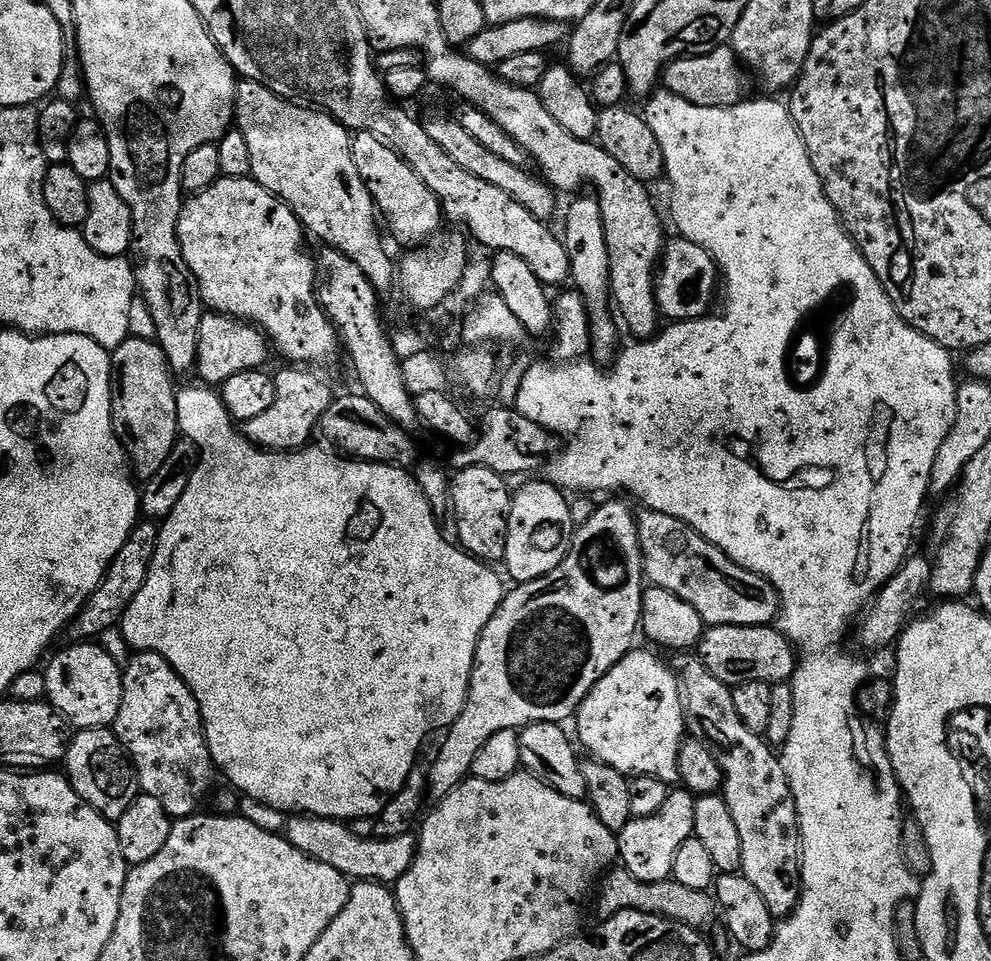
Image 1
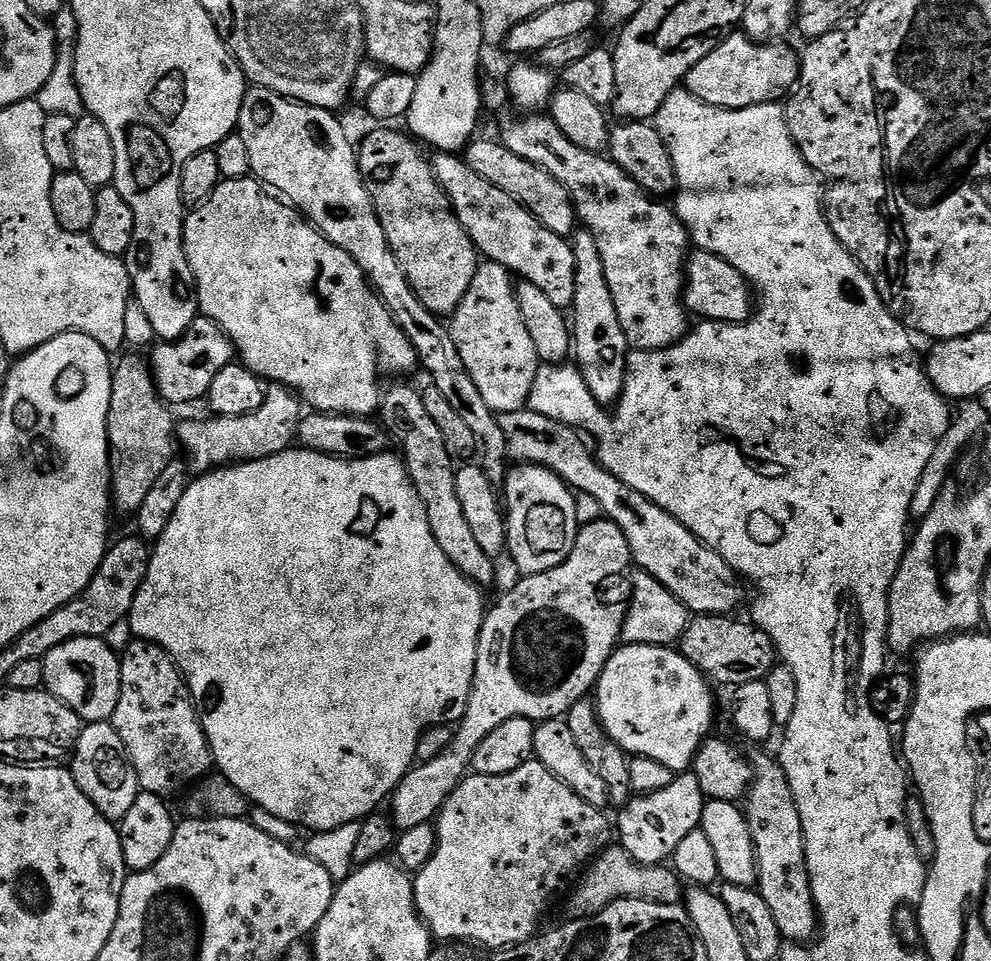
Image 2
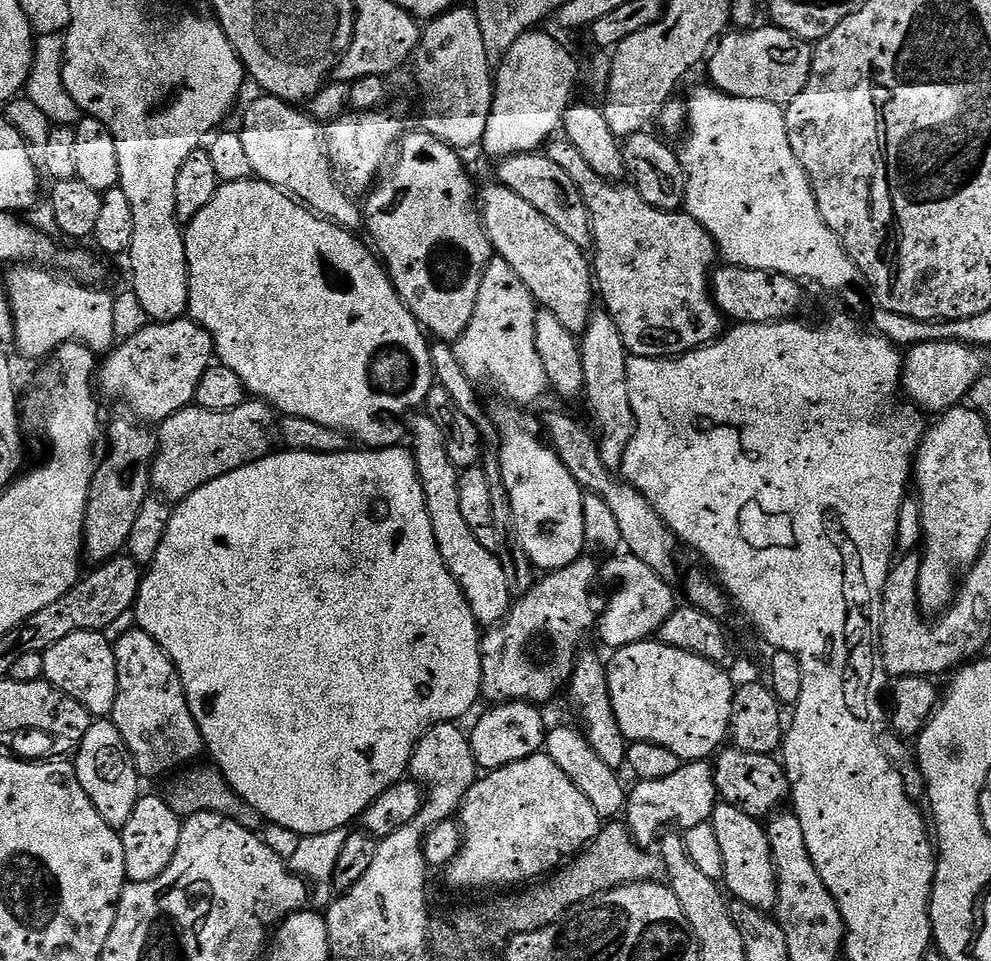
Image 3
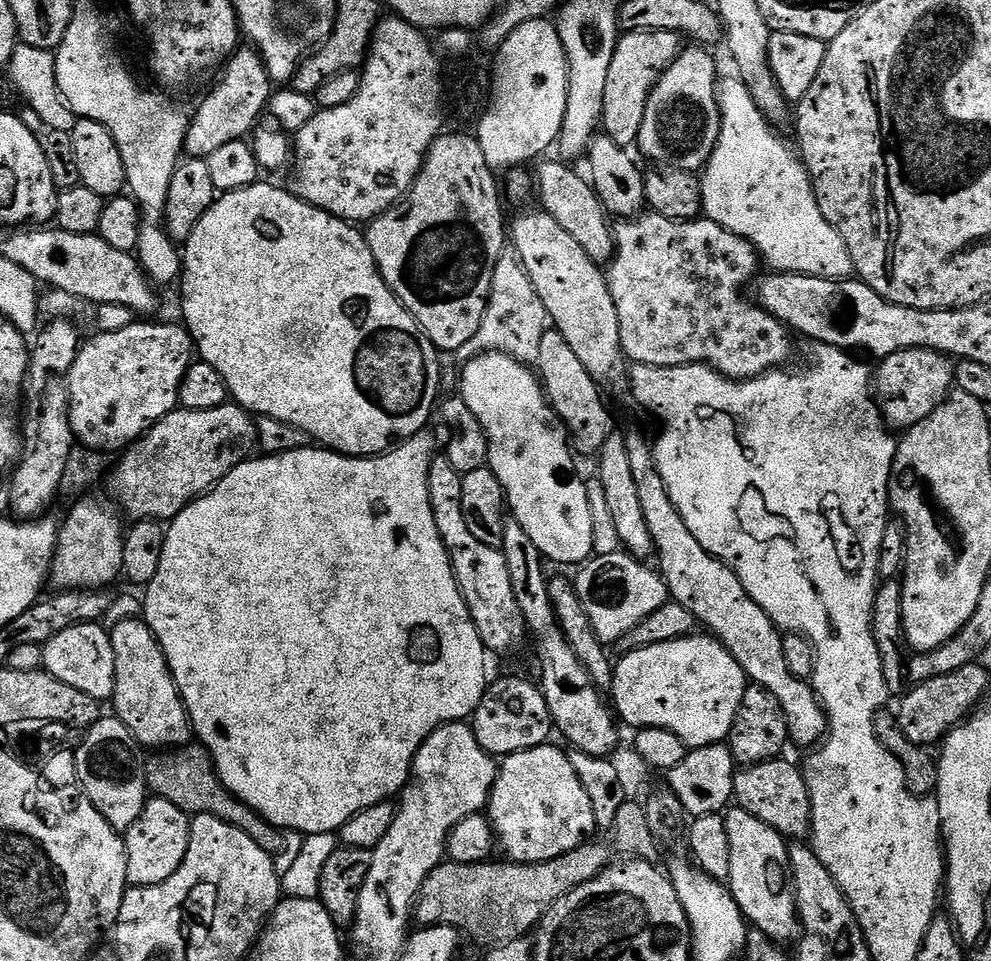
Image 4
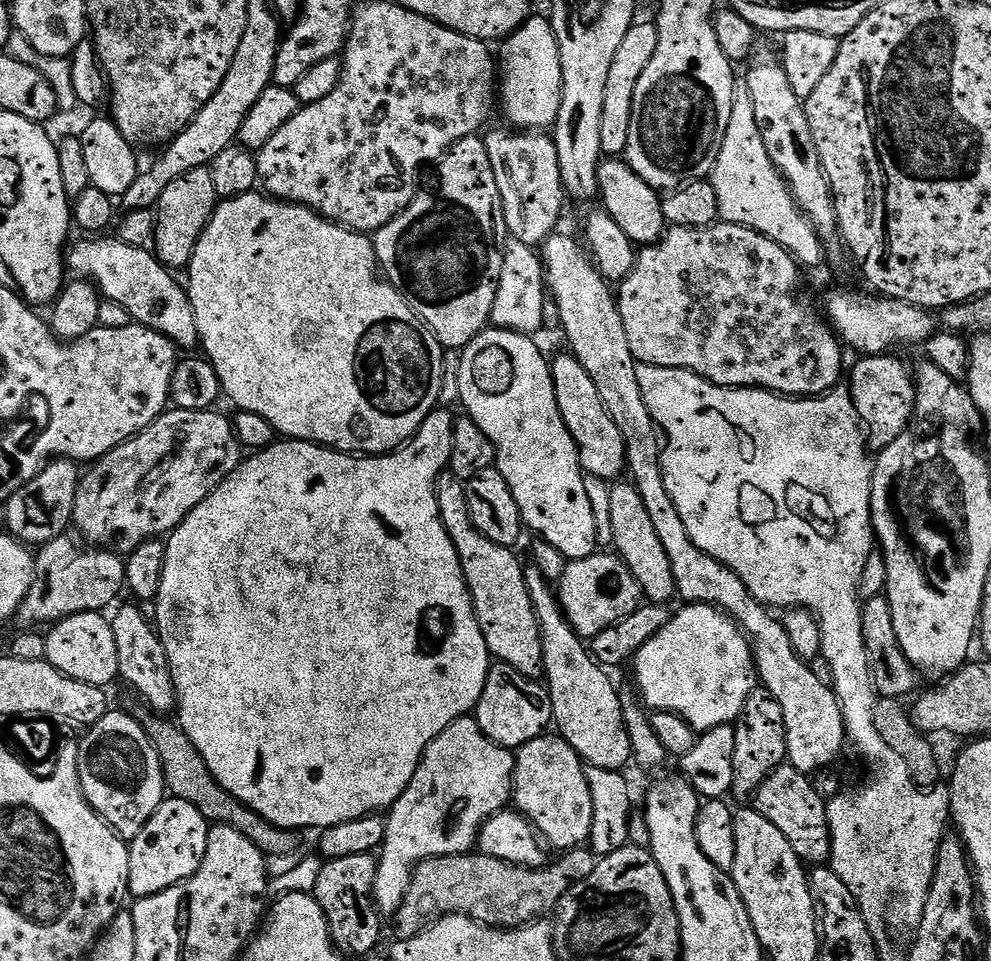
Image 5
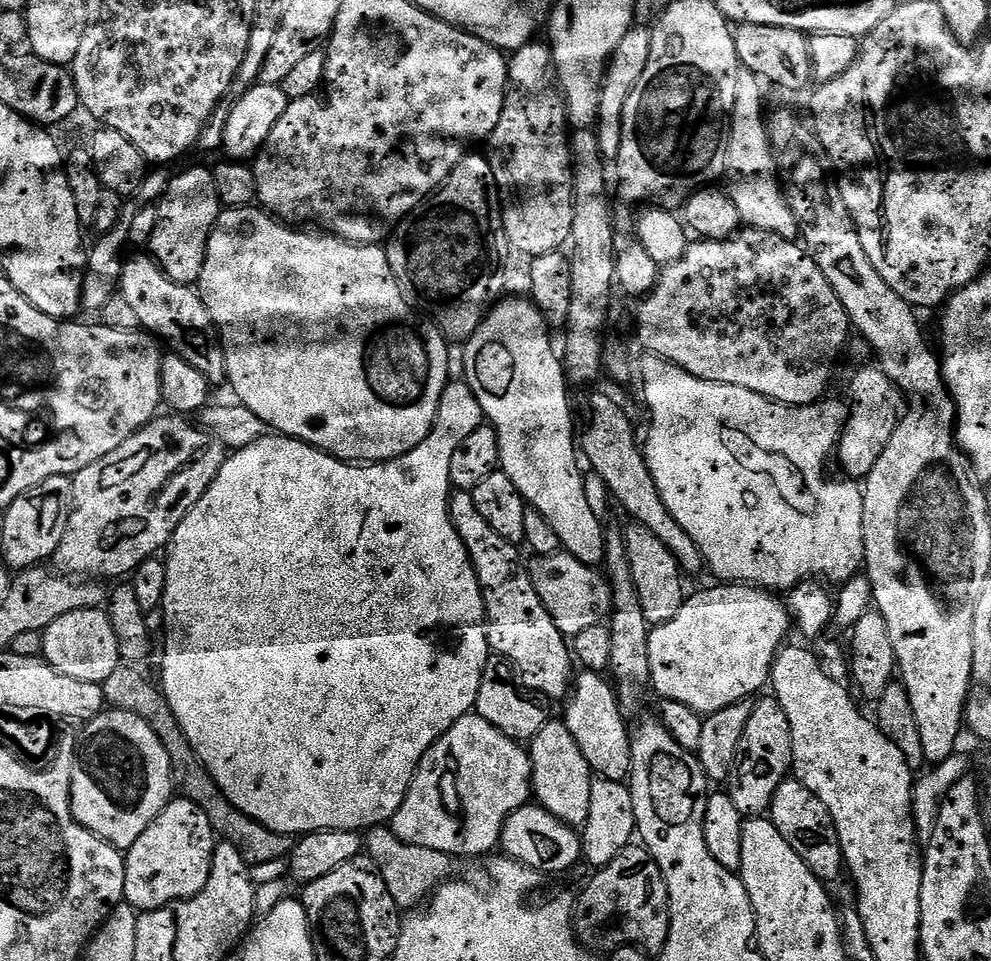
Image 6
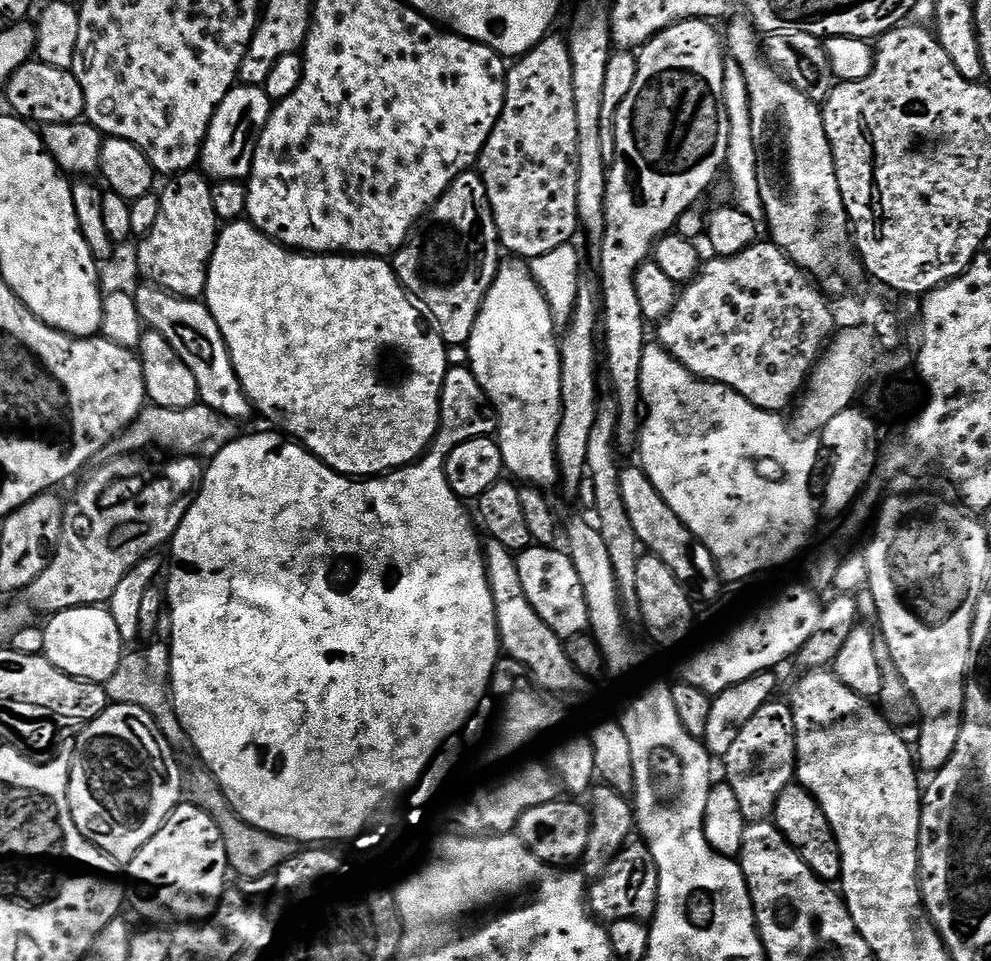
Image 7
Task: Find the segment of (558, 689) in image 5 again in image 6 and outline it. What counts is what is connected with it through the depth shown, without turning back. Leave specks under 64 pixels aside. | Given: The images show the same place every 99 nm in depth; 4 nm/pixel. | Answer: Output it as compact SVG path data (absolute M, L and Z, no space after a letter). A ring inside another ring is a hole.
M589 670L582 672L575 677L574 687L569 693L564 723L570 730L570 734L574 735L574 740L582 750L583 757L586 758L587 764L591 766L596 776L602 776L610 781L625 781L631 775L632 745L630 731L628 732L624 722L625 715L618 703L617 691L608 680L608 683L604 680L605 677L601 673Z

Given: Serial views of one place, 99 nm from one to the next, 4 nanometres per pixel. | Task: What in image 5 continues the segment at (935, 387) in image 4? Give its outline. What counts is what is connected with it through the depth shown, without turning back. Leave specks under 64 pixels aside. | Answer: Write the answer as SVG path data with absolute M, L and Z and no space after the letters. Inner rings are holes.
M896 354L878 356L861 355L856 365L851 365L852 404L858 415L864 419L866 443L873 453L880 453L890 446L908 429L916 415L916 382L911 367L907 368Z

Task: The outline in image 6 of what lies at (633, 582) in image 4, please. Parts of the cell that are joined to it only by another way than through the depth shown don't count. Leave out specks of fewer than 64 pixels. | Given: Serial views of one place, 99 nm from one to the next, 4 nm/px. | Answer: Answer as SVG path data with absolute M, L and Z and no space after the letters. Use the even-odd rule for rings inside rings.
M558 551L549 556L536 556L533 564L527 565L538 598L554 618L560 633L566 638L573 638L582 631L601 623L612 610L612 590L608 577L591 564L583 564L566 551Z

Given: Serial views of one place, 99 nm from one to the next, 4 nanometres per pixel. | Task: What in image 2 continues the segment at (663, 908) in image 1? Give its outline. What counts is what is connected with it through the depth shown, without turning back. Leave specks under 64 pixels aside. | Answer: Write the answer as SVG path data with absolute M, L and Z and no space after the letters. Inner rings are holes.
M609 846L584 869L571 892L572 901L568 904L567 915L572 918L591 918L602 910L606 910L606 906L619 900L649 900L663 904L681 903L682 881L671 867L664 864L638 864L630 858L626 849Z

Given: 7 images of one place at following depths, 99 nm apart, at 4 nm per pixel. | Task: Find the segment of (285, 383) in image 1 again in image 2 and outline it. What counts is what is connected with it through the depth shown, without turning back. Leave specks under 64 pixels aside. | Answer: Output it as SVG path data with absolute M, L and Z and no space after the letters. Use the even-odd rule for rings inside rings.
M269 385L262 406L250 415L209 416L190 419L177 425L177 441L186 448L186 462L195 475L204 475L233 463L276 456L287 451L299 435L301 401L283 385Z

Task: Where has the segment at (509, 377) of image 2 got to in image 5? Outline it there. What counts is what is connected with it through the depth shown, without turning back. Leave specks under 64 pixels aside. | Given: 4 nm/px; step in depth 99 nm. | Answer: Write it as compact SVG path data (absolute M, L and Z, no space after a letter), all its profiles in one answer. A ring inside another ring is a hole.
M512 237L503 241L502 250L502 274L499 275L499 290L492 307L491 323L497 328L535 335L544 322L544 310L548 303L543 259L531 245Z

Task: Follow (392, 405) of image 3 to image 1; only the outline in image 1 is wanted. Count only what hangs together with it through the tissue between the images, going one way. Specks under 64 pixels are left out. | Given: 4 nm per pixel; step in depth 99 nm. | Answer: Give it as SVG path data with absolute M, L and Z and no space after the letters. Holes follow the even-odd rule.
M229 176L217 180L214 186L210 186L205 192L193 195L192 200L183 205L180 210L180 221L178 222L178 238L182 246L182 254L194 274L197 286L200 287L200 299L213 312L219 312L225 316L232 316L236 320L243 320L255 324L265 336L268 337L271 347L276 348L288 359L288 362L295 362L300 366L320 366L323 360L328 360L337 351L341 351L340 338L336 334L336 328L328 318L328 313L320 307L317 296L318 292L318 264L310 253L304 249L304 236L306 229L300 223L300 219L292 213L290 205L277 198L270 190L266 190L260 183L247 176L242 178L230 178Z

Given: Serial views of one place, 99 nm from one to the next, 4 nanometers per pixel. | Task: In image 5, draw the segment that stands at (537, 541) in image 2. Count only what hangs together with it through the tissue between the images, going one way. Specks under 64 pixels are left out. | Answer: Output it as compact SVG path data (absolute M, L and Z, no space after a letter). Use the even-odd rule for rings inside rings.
M495 326L485 328L459 353L460 373L456 376L456 384L460 387L460 400L468 411L465 413L484 431L494 446L494 466L510 485L510 494L514 494L514 502L518 502L525 529L529 533L536 532L532 534L550 542L550 546L554 546L565 561L584 560L598 551L594 512L586 494L586 473L580 466L574 438L558 410L558 398L554 398L549 357L540 353L534 341L531 335L510 329Z

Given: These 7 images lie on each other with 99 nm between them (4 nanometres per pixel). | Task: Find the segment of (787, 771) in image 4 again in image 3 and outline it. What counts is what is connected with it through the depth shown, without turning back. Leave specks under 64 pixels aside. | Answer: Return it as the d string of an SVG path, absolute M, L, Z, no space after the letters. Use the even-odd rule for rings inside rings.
M728 746L715 757L712 773L717 797L723 803L757 818L771 817L783 805L780 803L783 800L785 803L790 796L788 772L775 755L750 754L741 748Z

